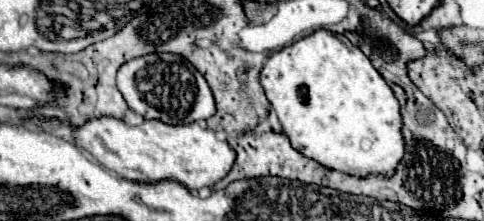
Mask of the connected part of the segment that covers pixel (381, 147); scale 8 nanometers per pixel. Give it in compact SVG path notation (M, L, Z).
M314 31L270 55L260 83L278 113L284 135L304 157L362 179L396 173L406 153L400 103L370 59L344 35Z

